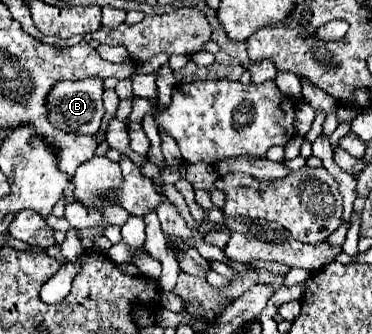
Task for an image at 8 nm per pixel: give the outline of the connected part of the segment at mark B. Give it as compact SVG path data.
M85 78L85 80L71 80L59 82L53 86L47 98L49 108L49 122L63 132L71 134L97 134L101 128L101 118L105 114L103 108L103 80L101 78Z

